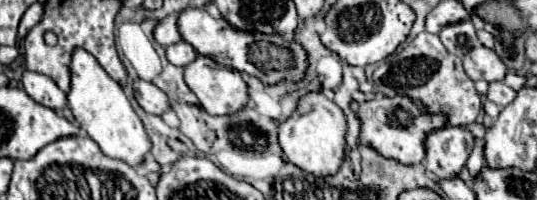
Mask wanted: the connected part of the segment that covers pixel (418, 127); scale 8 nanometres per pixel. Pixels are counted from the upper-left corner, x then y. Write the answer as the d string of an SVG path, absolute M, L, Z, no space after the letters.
M397 95L395 99L365 101L359 105L357 119L361 123L359 143L403 165L421 163L425 157L423 135L427 135L427 131L433 131L435 127L443 127L443 119L439 119L439 115L433 115L433 117L427 115L427 109L423 107L423 103L413 99L403 99L401 95Z

